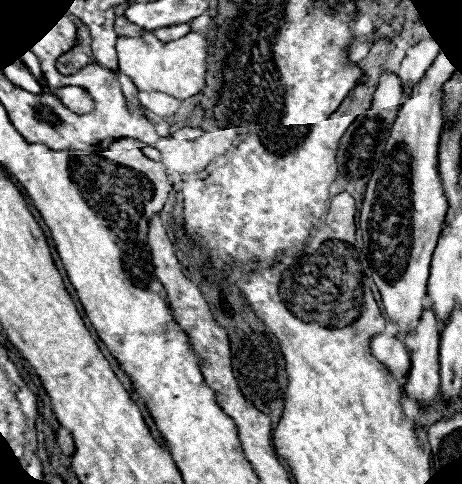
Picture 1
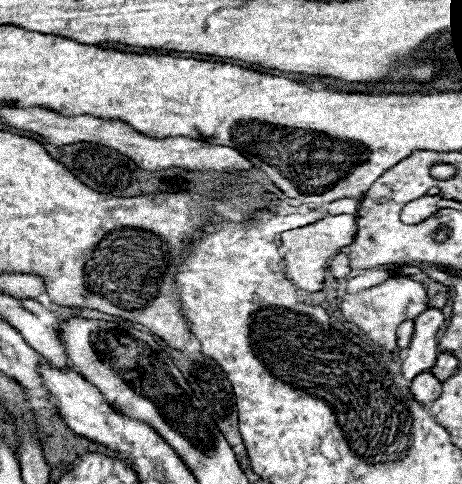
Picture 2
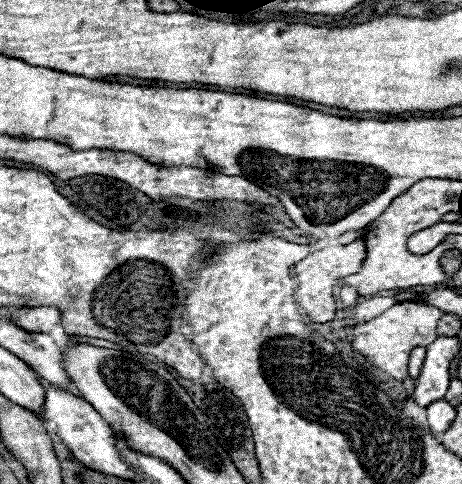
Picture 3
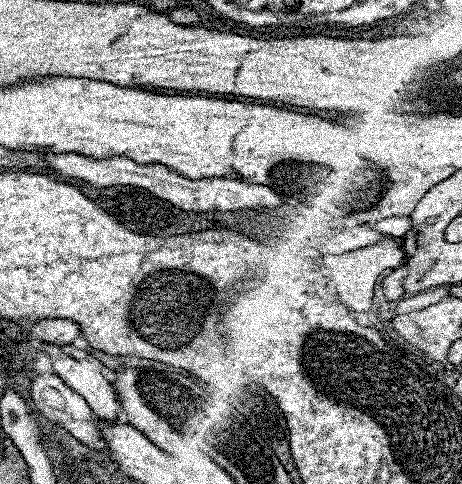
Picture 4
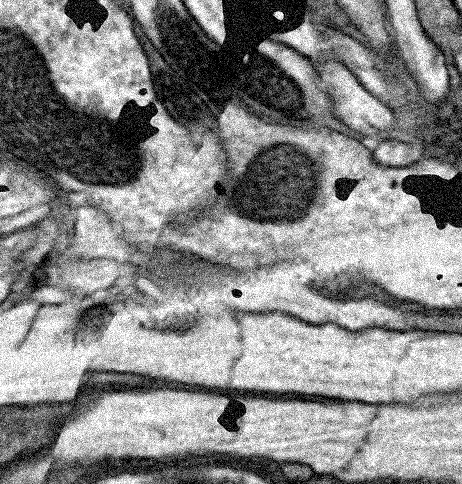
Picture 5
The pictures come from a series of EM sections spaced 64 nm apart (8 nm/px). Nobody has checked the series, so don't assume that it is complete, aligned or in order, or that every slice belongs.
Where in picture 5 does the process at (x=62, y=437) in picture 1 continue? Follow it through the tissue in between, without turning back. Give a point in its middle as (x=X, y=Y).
(x=300, y=470)

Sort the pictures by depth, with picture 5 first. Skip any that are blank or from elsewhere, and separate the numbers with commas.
5, 4, 2, 3, 1

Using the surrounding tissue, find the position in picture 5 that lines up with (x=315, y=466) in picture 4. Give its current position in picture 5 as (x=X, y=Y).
(x=124, y=49)

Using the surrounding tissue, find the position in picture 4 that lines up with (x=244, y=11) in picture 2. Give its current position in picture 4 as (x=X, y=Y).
(x=273, y=49)

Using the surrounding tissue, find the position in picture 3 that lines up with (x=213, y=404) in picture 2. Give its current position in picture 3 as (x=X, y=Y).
(x=229, y=435)

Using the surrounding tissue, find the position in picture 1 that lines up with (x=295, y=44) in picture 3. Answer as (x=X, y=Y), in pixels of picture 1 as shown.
(x=20, y=308)

